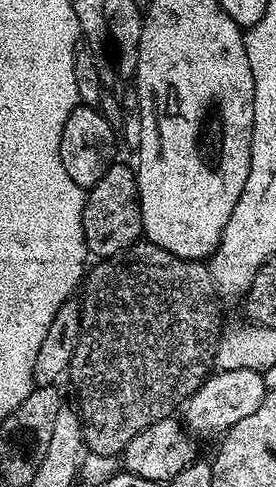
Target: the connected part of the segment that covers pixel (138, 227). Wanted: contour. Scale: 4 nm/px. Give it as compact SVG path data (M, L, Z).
M115 161L99 177L94 187L88 188L83 205L83 237L85 250L98 260L110 259L121 251L126 251L142 238L141 198L137 188L137 173L132 166Z

